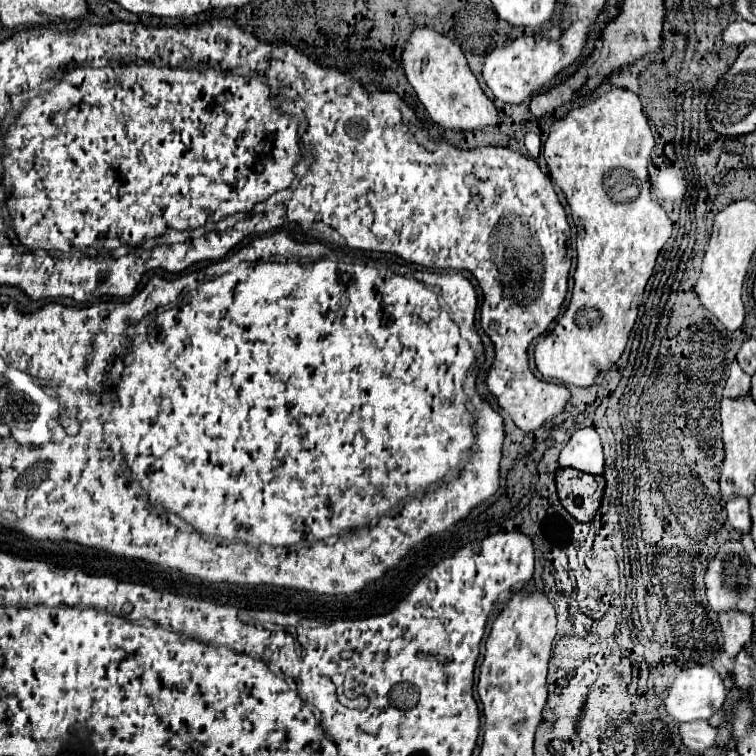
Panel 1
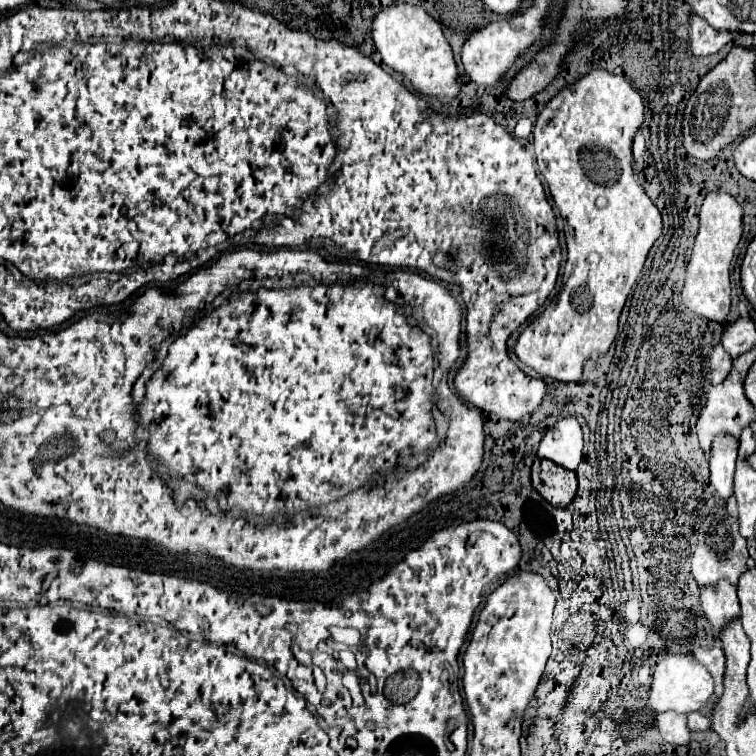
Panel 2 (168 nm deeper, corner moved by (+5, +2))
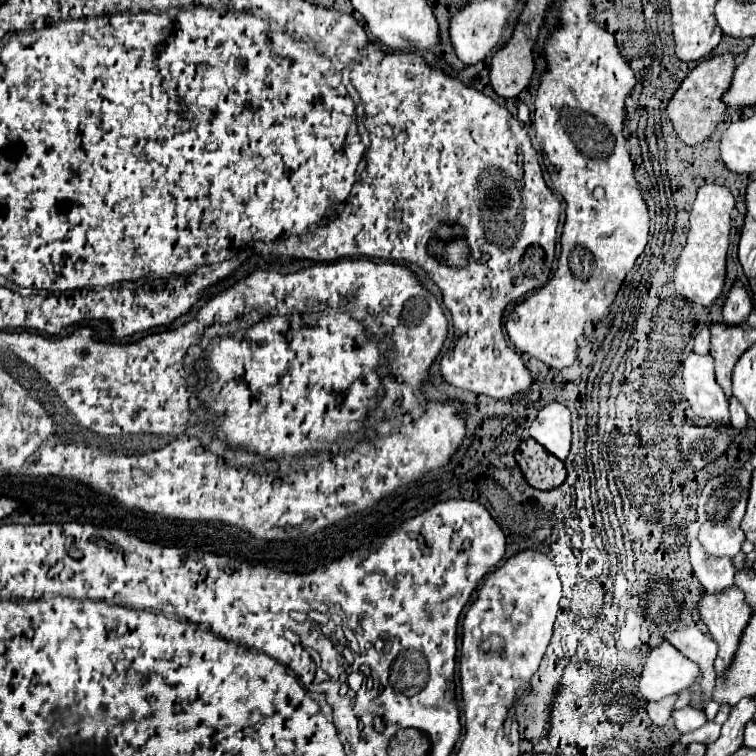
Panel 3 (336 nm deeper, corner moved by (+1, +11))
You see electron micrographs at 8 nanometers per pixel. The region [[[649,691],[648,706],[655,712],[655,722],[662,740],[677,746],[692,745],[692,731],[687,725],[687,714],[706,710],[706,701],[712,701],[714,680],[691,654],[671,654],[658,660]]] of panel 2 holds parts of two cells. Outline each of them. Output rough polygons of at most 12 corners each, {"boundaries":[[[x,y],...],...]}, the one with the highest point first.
{"boundaries":[[[691,654],[658,660],[655,714],[706,710],[714,680]],[[662,712],[655,722],[665,742],[692,745],[687,714]]]}

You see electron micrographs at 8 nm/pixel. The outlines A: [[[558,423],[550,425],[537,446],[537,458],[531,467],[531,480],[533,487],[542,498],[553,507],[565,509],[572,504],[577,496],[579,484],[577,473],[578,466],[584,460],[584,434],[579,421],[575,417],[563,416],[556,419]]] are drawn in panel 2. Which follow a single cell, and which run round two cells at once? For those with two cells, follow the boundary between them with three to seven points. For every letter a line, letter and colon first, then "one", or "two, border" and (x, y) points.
A: two, border (537, 458), (547, 458), (574, 472)

